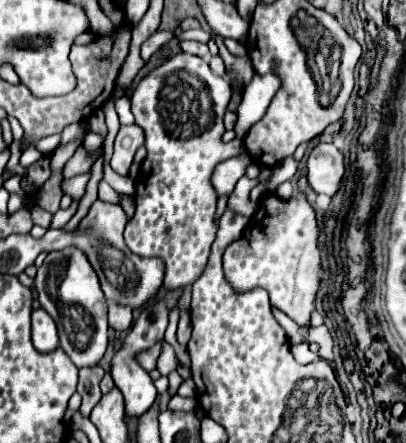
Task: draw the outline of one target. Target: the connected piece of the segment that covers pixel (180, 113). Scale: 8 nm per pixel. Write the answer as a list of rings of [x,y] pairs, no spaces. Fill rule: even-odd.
[[[178,53],[164,61],[160,67],[152,69],[140,83],[136,85],[136,91],[132,95],[132,113],[136,125],[140,125],[146,133],[146,159],[140,165],[140,173],[136,177],[136,213],[130,219],[130,223],[124,229],[124,241],[128,249],[140,257],[158,257],[164,259],[164,283],[162,287],[182,289],[188,283],[194,283],[210,255],[210,245],[216,239],[216,225],[214,225],[214,211],[216,211],[216,191],[210,185],[210,177],[214,167],[234,155],[240,155],[244,151],[242,141],[230,141],[224,143],[220,137],[224,133],[224,111],[228,105],[228,99],[232,97],[232,89],[228,81],[214,75],[200,57]]]

